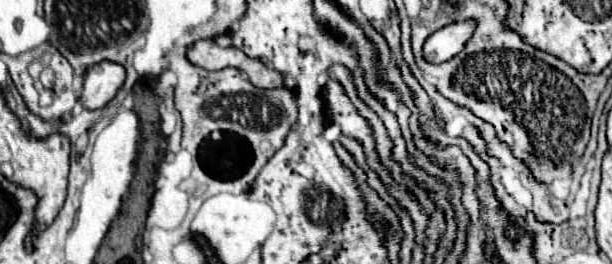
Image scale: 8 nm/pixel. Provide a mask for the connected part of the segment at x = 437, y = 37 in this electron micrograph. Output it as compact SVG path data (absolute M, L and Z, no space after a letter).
M463 20L437 30L427 38L423 46L425 58L435 64L451 60L461 52L461 48L465 48L465 44L469 42L469 36L473 36L473 28L477 28L473 20Z

